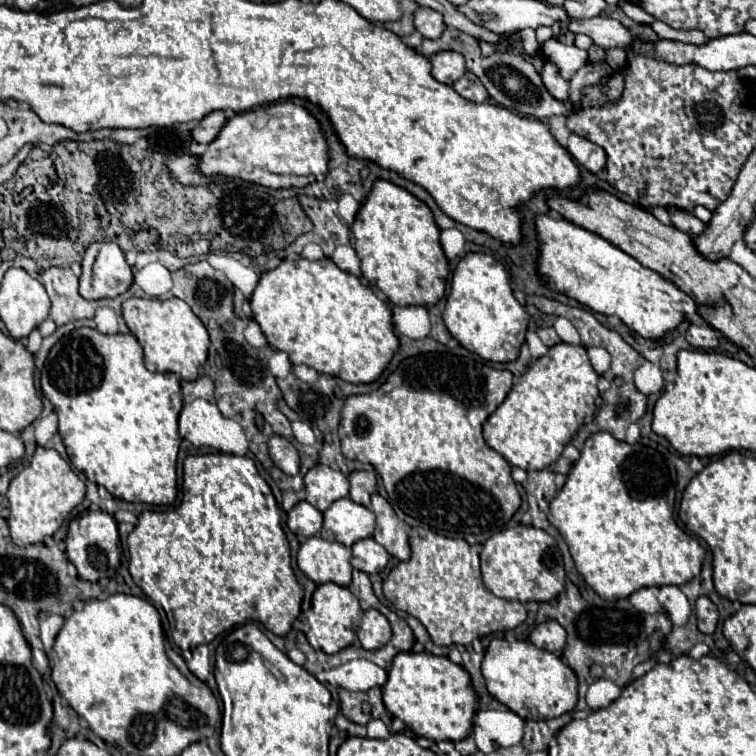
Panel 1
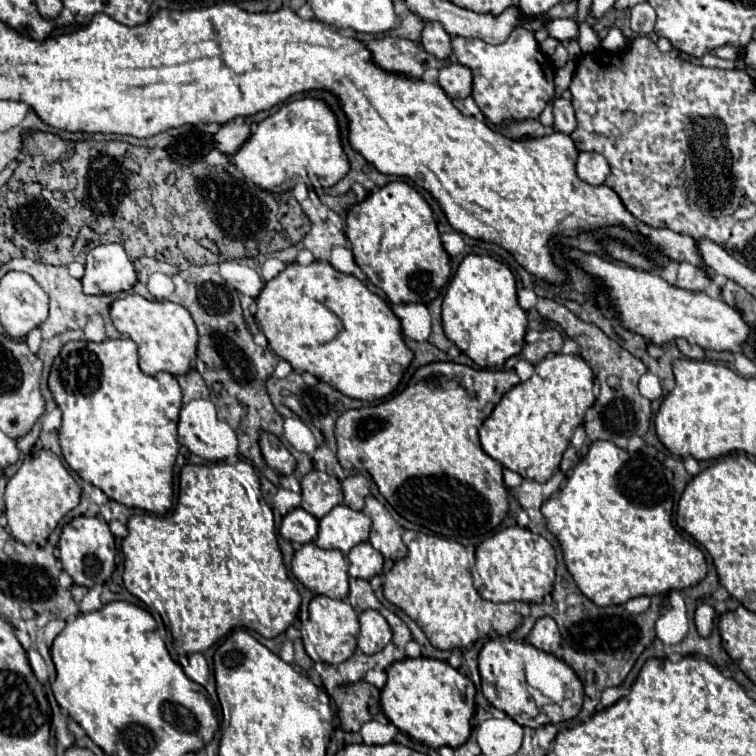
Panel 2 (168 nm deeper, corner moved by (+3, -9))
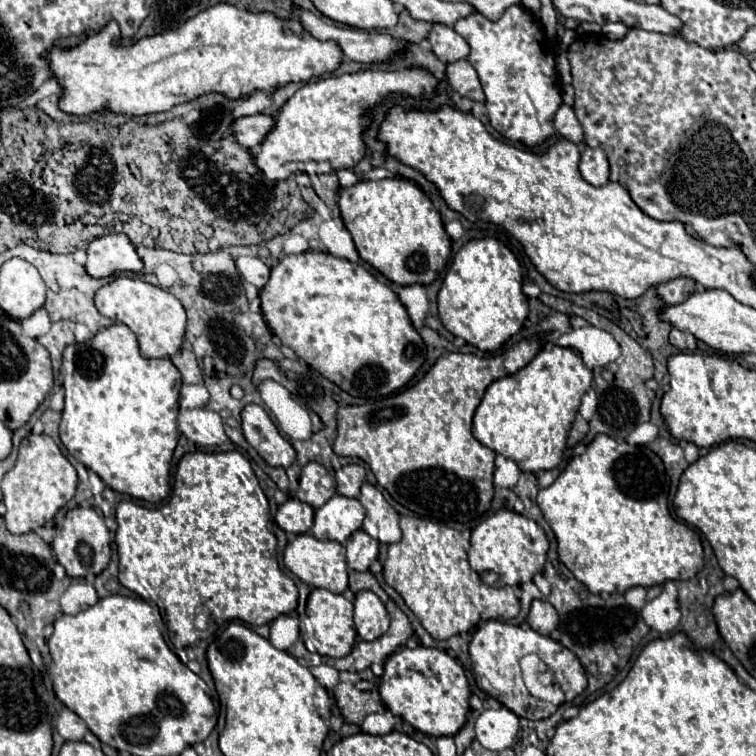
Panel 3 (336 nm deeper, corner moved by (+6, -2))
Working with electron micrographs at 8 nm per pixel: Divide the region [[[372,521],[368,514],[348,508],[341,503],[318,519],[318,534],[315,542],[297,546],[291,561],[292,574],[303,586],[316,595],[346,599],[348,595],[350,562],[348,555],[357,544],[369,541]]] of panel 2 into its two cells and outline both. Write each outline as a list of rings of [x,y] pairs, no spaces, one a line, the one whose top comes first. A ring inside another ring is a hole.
[[[341,503],[318,519],[316,543],[319,548],[336,549],[349,555],[357,544],[369,541],[372,521],[368,514]]]
[[[316,542],[297,546],[291,561],[292,574],[316,595],[346,599],[350,562],[348,555],[336,549],[323,549]]]

